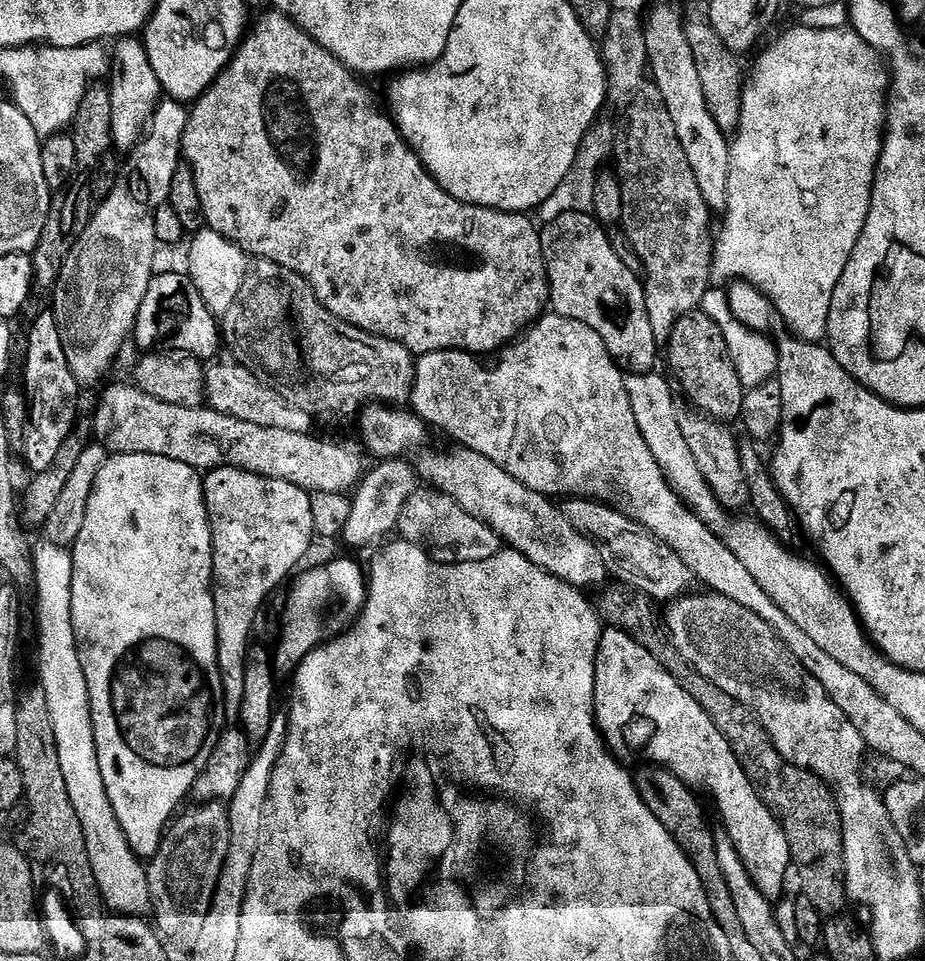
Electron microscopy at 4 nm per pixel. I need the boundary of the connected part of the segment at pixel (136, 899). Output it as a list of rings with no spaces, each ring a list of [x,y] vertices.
[[[44,542],[41,543],[41,548],[38,547],[32,553],[32,568],[36,571],[36,579],[34,581],[34,593],[36,592],[36,632],[40,635],[40,684],[39,687],[46,694],[46,706],[50,710],[50,726],[52,727],[52,733],[54,734],[54,742],[56,743],[56,749],[58,750],[58,766],[62,766],[62,778],[66,778],[66,794],[70,794],[70,802],[74,806],[74,814],[78,814],[78,822],[82,826],[82,834],[86,838],[86,850],[88,851],[88,857],[90,858],[90,866],[94,870],[94,878],[98,882],[98,886],[100,887],[100,894],[104,897],[105,905],[113,913],[116,914],[132,914],[137,911],[136,907],[140,904],[140,896],[142,900],[142,877],[145,875],[146,868],[142,863],[141,857],[136,856],[132,852],[132,848],[128,844],[128,840],[124,837],[124,831],[122,830],[122,826],[118,822],[118,818],[114,814],[114,806],[110,806],[110,798],[106,794],[106,782],[102,782],[102,774],[98,770],[98,750],[96,749],[96,743],[94,742],[94,730],[92,729],[92,711],[90,710],[90,698],[88,697],[88,687],[86,686],[86,674],[82,674],[82,662],[80,661],[80,655],[78,654],[78,650],[76,649],[76,639],[74,638],[74,626],[72,625],[72,611],[70,610],[70,598],[72,597],[72,554],[71,551],[67,548],[59,548],[58,546],[54,546],[53,544]]]

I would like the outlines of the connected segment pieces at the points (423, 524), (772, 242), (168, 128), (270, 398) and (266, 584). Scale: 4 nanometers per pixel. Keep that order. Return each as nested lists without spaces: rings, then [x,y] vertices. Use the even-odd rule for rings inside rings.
[[[431,486],[417,487],[406,498],[402,512],[398,514],[396,532],[399,539],[418,546],[437,564],[465,564],[466,562],[483,562],[486,558],[494,558],[494,554],[502,551],[502,541],[498,534],[466,510],[454,502],[446,494],[437,492]]]
[[[848,26],[830,30],[808,29],[808,56],[800,56],[800,60],[796,60],[796,56],[780,54],[772,60],[772,76],[749,75],[744,85],[744,95],[740,98],[740,125],[736,127],[730,144],[730,182],[726,182],[726,206],[722,210],[724,229],[721,232],[719,229],[714,240],[712,271],[717,281],[743,282],[756,288],[768,301],[771,311],[775,315],[777,312],[781,322],[792,331],[789,333],[806,344],[820,344],[827,337],[834,286],[838,286],[838,278],[842,278],[842,270],[846,270],[846,262],[850,262],[850,254],[854,254],[854,246],[858,246],[858,238],[872,205],[876,164],[884,149],[889,87],[890,72],[881,53]]]
[[[171,98],[161,99],[156,105],[156,111],[146,128],[146,135],[127,153],[128,161],[115,177],[113,192],[99,201],[96,211],[92,213],[92,221],[76,239],[76,245],[69,250],[56,283],[50,289],[50,311],[58,328],[58,338],[62,342],[68,370],[77,385],[98,383],[111,370],[116,355],[123,350],[127,340],[129,343],[130,333],[135,329],[136,315],[154,275],[152,263],[158,249],[154,234],[155,212],[168,202],[170,186],[174,182],[174,170],[178,170],[182,163],[188,114],[187,107]]]
[[[235,362],[227,363],[211,365],[205,371],[205,401],[210,408],[254,426],[273,427],[294,434],[310,434],[313,431],[314,418],[308,412],[288,406],[280,395],[257,382],[250,370]]]
[[[214,468],[203,477],[204,505],[212,531],[212,597],[218,638],[218,712],[228,722],[239,721],[240,699],[246,690],[246,670],[252,627],[268,595],[303,565],[316,536],[310,515],[311,495],[285,480],[271,480],[237,468]]]

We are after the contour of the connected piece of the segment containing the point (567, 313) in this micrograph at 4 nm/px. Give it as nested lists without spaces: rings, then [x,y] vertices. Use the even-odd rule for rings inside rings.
[[[567,212],[554,222],[543,225],[540,233],[544,269],[548,271],[548,299],[553,313],[562,318],[570,318],[590,326],[620,365],[625,373],[644,376],[653,371],[656,364],[658,345],[654,330],[650,327],[650,314],[646,314],[646,298],[641,277],[628,270],[621,259],[614,254],[609,233],[594,215],[587,212]]]

